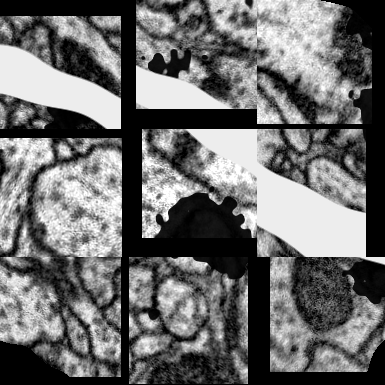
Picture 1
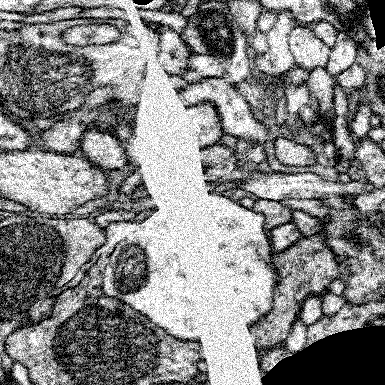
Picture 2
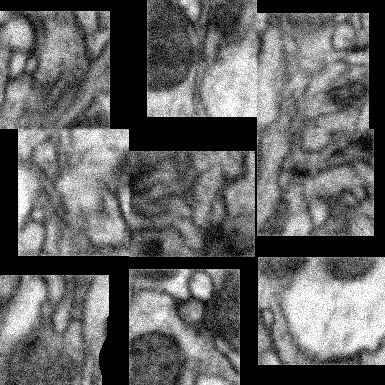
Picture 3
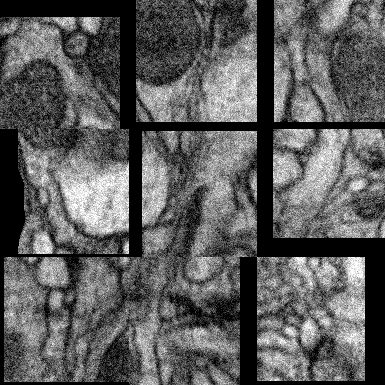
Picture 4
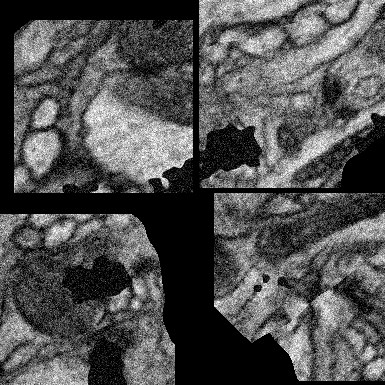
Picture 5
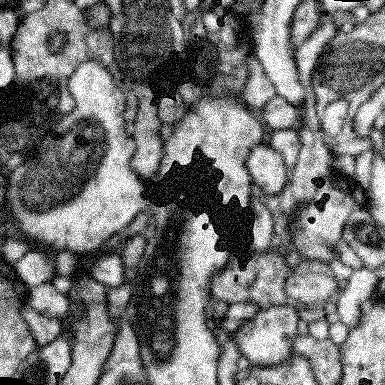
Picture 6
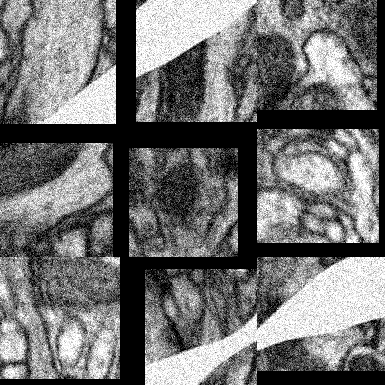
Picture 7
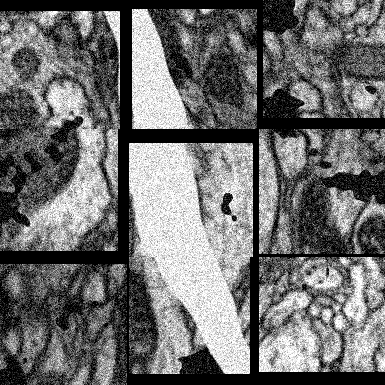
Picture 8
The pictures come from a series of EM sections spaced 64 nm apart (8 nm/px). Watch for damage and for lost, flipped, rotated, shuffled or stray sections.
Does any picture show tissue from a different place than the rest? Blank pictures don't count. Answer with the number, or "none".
1

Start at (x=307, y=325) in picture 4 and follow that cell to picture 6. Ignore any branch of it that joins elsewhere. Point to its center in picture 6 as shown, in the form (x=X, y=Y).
(x=339, y=332)

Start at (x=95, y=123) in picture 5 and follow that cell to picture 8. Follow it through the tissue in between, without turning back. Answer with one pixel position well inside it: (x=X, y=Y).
(x=51, y=180)

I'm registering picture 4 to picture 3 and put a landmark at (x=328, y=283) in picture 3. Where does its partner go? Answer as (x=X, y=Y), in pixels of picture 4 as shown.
(x=107, y=161)

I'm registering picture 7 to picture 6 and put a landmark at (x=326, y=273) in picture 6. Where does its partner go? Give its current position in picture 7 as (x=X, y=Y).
(x=320, y=154)

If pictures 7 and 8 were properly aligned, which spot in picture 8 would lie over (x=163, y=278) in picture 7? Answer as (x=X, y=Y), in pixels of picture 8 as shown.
(x=11, y=312)

